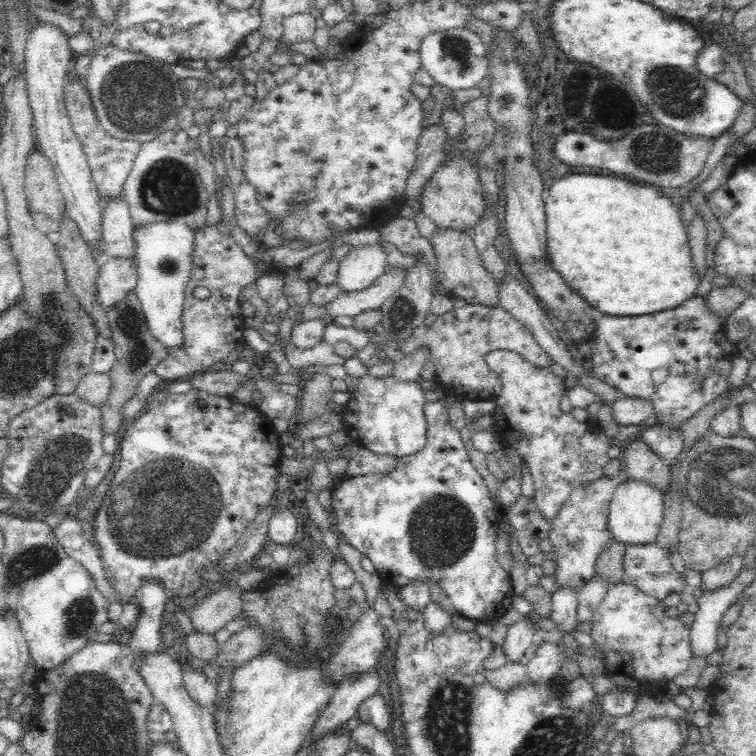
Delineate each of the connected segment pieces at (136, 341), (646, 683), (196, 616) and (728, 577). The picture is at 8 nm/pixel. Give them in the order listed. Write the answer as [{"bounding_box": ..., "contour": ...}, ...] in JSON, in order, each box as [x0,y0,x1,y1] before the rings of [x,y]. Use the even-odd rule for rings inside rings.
[{"bounding_box":[102,289,167,435],"contour":[[[135,289],[128,290],[122,300],[108,306],[107,319],[113,334],[115,346],[115,364],[112,365],[110,381],[112,381],[111,392],[108,400],[102,404],[102,417],[104,417],[104,435],[118,433],[122,426],[123,417],[121,407],[132,398],[140,385],[142,378],[152,372],[155,366],[160,364],[167,356],[166,347],[160,342],[148,328],[148,323],[143,313],[140,299]]]},{"bounding_box":[590,582,694,696],"contour":[[[620,582],[607,592],[590,622],[593,648],[604,655],[605,674],[611,676],[615,686],[628,688],[636,696],[660,692],[694,658],[691,627],[679,616],[664,615],[664,607],[659,599],[644,594],[632,583]]]},{"bounding_box":[189,576,247,634],"contour":[[[236,576],[223,588],[204,597],[189,618],[199,632],[212,634],[242,614],[243,594],[247,591],[238,585]]]},{"bounding_box":[695,555,743,594],"contour":[[[734,555],[714,568],[708,568],[700,572],[701,583],[695,593],[702,594],[719,588],[724,588],[737,579],[738,573],[743,569],[742,555]]]}]

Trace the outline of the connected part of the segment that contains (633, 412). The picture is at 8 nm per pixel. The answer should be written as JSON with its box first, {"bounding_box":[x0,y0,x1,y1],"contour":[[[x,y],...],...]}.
{"bounding_box":[611,396,654,426],"contour":[[[622,396],[611,404],[613,418],[618,425],[641,426],[643,421],[654,413],[654,406],[650,400],[634,396]]]}

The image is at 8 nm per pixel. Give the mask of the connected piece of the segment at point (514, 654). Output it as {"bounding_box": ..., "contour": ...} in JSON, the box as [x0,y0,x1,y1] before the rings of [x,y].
{"bounding_box":[502,614,535,662],"contour":[[[532,614],[520,617],[514,624],[507,626],[502,651],[507,661],[519,662],[526,649],[531,648],[535,635]]]}

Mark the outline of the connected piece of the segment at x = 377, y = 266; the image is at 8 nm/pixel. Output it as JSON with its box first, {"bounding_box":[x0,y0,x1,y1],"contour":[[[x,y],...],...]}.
{"bounding_box":[336,244,388,292],"contour":[[[360,244],[339,260],[336,282],[344,292],[362,290],[372,286],[388,264],[384,245]]]}

